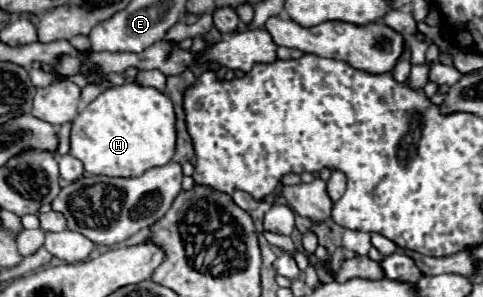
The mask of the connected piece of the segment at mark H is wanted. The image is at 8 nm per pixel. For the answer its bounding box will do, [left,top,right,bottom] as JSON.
[71,82,175,178]

